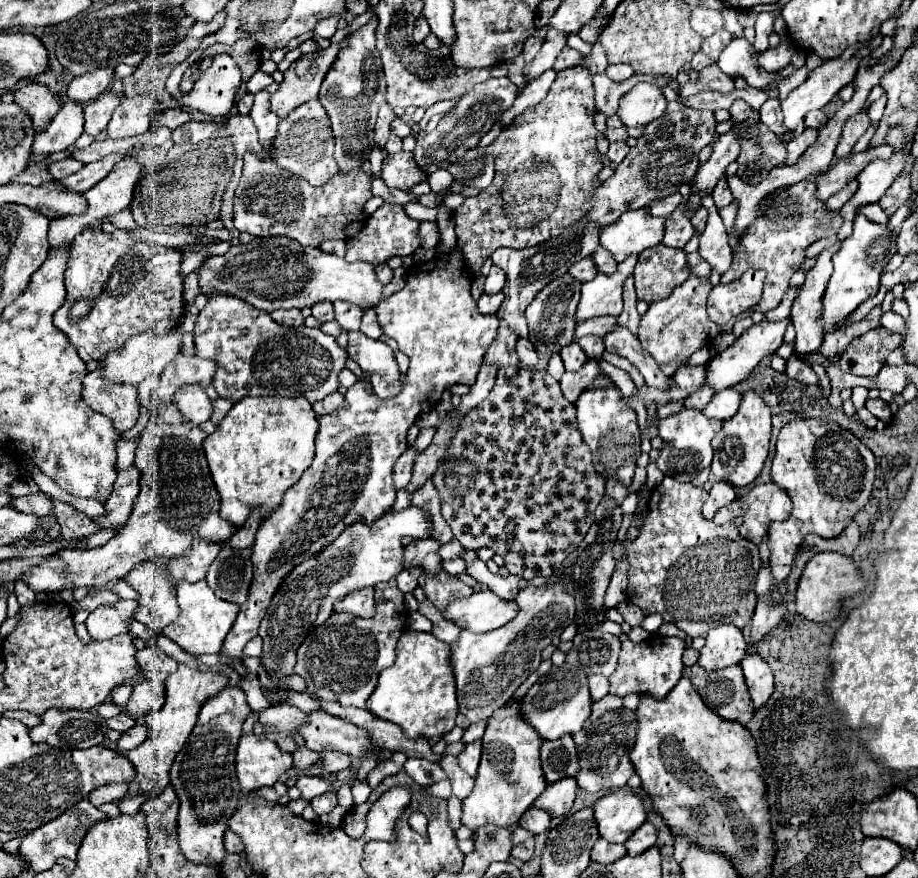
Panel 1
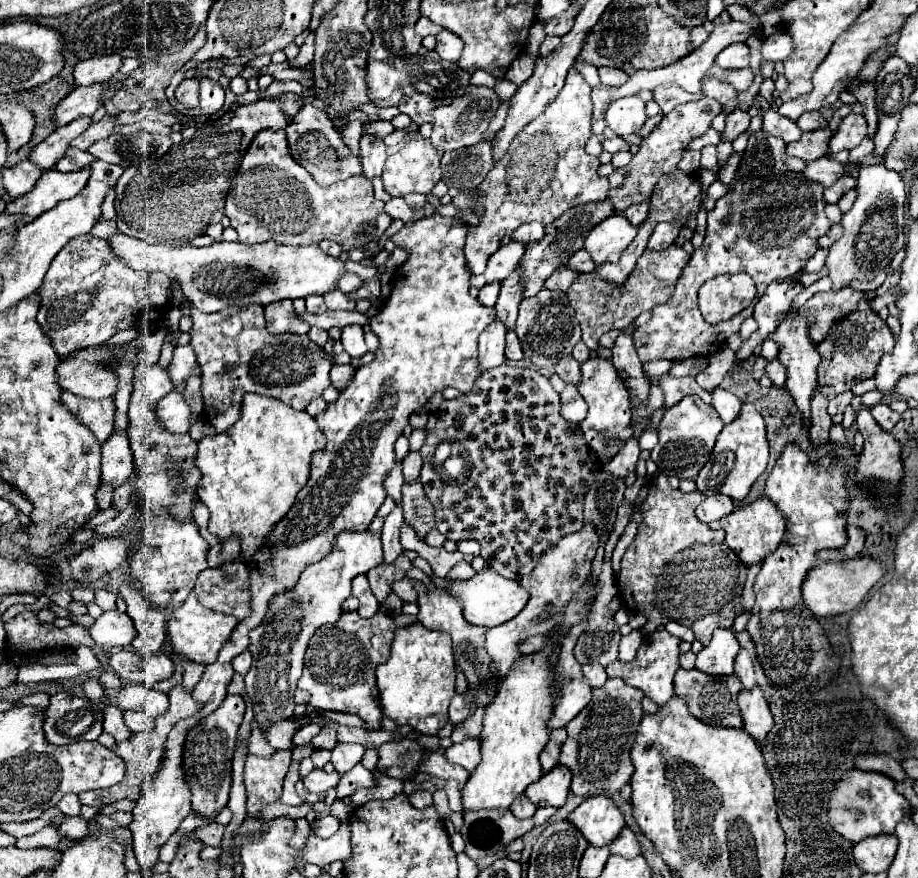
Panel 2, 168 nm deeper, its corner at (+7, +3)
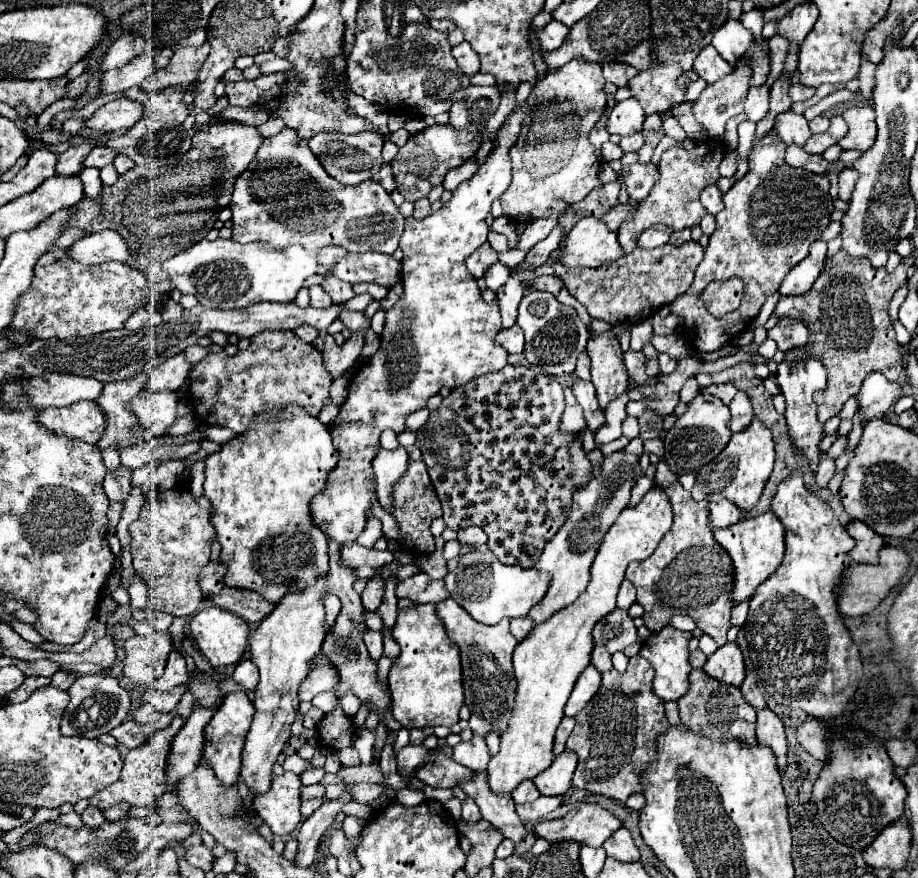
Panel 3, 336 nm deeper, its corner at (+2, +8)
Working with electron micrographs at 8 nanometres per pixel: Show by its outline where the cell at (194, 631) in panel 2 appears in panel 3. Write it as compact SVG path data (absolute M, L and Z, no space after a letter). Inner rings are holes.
M203 607L199 613L189 617L189 633L187 633L199 647L199 651L205 655L205 659L215 667L223 669L227 665L237 663L247 647L247 637L249 637L249 625L241 621L237 615L219 609L219 607Z

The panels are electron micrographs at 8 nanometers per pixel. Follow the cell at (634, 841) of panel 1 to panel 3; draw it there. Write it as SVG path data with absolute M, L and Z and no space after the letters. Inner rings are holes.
M621 827L613 833L613 837L609 837L603 843L605 851L609 857L615 857L617 861L639 861L639 849L629 833L629 829Z

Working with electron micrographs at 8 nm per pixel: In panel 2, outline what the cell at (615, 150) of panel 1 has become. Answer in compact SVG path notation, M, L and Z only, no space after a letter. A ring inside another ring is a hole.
M614 136L614 138L610 138L610 140L604 140L602 146L604 146L604 150L610 152L610 154L616 154L616 152L620 152L620 150L628 150L628 148L630 148L628 142L624 142L624 138L620 138L620 136Z

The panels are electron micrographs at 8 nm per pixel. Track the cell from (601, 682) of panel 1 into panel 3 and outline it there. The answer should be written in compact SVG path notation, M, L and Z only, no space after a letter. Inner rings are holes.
M595 647L593 653L591 653L591 663L601 671L601 673L607 673L613 669L611 665L611 655L607 653L607 649L601 649L601 647Z

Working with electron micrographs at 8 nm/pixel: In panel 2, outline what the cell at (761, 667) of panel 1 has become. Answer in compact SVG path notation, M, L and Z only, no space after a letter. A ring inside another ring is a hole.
M754 686L754 690L742 690L738 696L738 704L744 716L744 730L758 742L764 742L768 730L772 730L772 714L766 704L764 692Z

